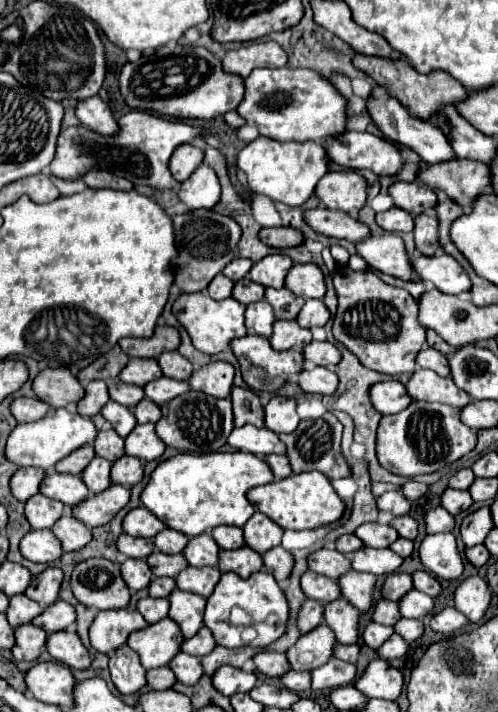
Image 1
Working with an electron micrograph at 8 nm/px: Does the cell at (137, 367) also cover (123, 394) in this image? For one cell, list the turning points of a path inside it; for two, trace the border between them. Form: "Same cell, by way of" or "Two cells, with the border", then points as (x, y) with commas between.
Two cells, with the border (117, 379), (122, 380), (122, 382), (125, 382), (126, 384), (135, 384), (136, 386), (144, 387)

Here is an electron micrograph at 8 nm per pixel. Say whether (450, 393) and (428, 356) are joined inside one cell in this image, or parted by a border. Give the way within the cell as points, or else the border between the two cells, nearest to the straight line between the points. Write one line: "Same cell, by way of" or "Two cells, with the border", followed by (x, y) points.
Two cells, with the border (421, 368), (430, 369), (431, 371), (434, 371), (436, 372), (436, 374), (439, 374), (443, 377), (451, 377)

